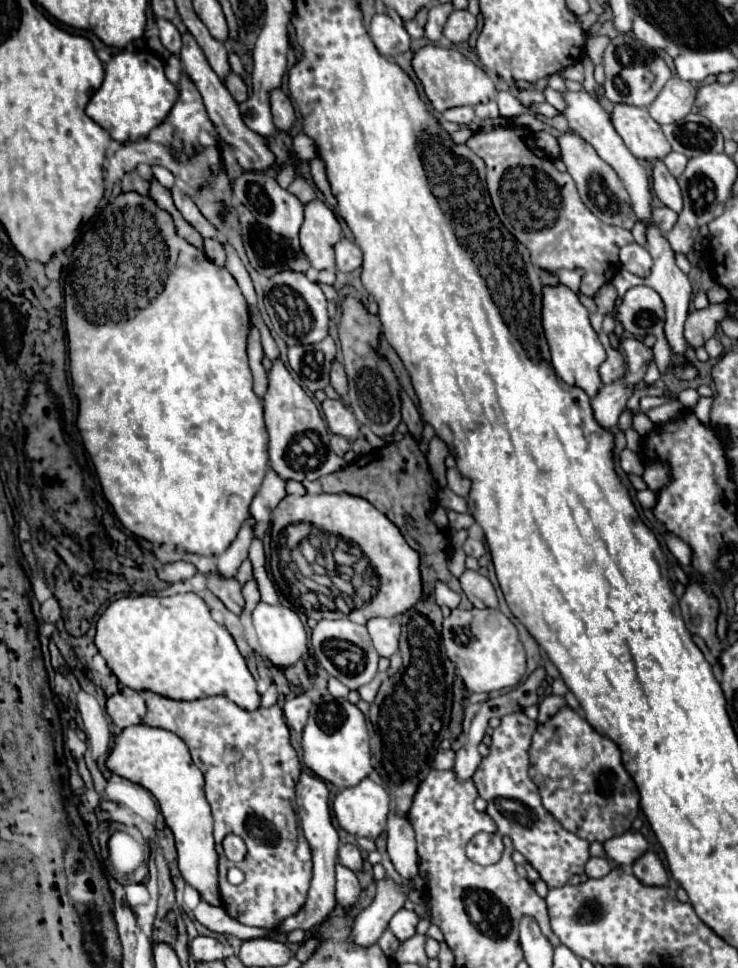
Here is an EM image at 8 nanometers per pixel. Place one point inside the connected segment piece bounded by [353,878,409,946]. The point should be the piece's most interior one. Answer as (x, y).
(369, 925)

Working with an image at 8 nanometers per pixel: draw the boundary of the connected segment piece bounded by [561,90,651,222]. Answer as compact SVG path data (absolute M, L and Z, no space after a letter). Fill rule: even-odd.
M565 90L561 92L567 108L563 110L569 126L575 130L575 134L579 134L583 140L587 140L595 150L597 154L617 172L617 176L621 178L621 182L625 184L627 192L631 194L631 200L633 200L633 210L637 212L637 218L641 218L643 222L649 222L649 216L651 216L651 190L649 190L649 180L647 180L647 174L645 170L639 166L637 158L627 150L627 146L623 144L621 136L615 132L613 124L611 124L611 118L609 114L601 108L601 104L591 98L585 90L579 90L579 92L573 92L573 90Z

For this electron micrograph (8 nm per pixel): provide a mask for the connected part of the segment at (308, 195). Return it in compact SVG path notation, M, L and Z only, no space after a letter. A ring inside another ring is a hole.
M297 178L289 188L287 188L289 192L293 192L303 204L307 204L307 202L311 202L315 196L317 196L317 192L315 192L315 188L305 180L305 178Z

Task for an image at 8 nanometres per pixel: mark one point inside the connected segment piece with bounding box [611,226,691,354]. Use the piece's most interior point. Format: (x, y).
(666, 279)

